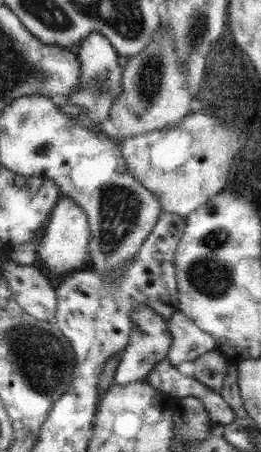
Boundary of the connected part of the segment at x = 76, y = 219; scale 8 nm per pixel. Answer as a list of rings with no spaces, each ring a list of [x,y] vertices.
[[[61,195],[43,227],[42,237],[37,242],[38,264],[47,275],[54,278],[69,272],[85,270],[89,266],[89,242],[91,231],[85,210],[73,202],[73,198]]]

